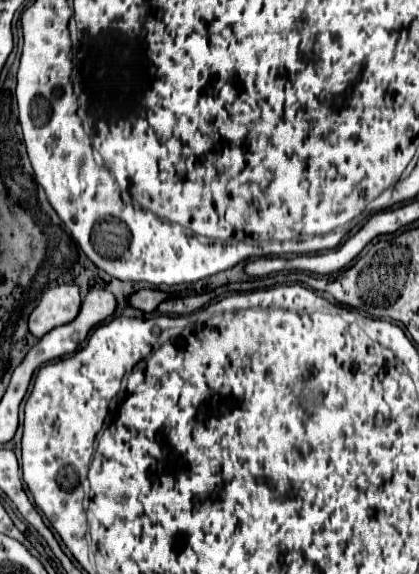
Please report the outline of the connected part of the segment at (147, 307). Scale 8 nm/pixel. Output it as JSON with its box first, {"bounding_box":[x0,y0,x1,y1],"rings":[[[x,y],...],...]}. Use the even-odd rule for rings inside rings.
{"bounding_box":[128,289,170,313],"rings":[[[140,289],[140,291],[134,291],[130,297],[128,297],[128,305],[134,307],[134,309],[140,309],[144,313],[152,313],[164,299],[168,299],[170,295],[168,293],[162,293],[162,291],[154,291],[154,289]]]}

